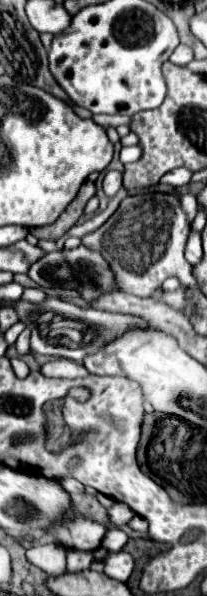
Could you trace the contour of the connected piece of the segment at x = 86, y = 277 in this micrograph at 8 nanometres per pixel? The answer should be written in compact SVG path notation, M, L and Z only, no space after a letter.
M79 244L73 250L57 250L49 252L41 260L37 260L29 268L29 278L35 280L41 288L69 288L77 290L85 302L91 304L95 296L101 296L101 292L115 292L115 276L111 276L111 268L107 268L107 260L99 256L99 252L91 252L91 248L83 248Z

